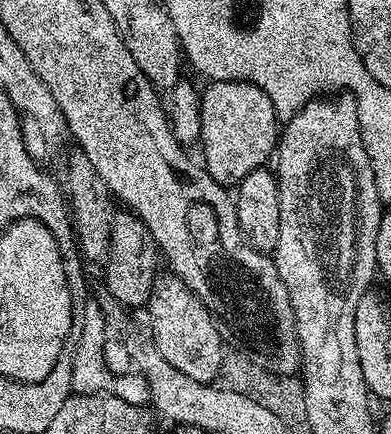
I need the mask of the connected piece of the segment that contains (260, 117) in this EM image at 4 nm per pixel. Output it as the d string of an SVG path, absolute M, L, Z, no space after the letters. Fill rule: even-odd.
M211 81L204 87L199 142L199 150L205 156L203 168L220 185L233 187L274 156L279 140L279 118L266 92L251 83Z

